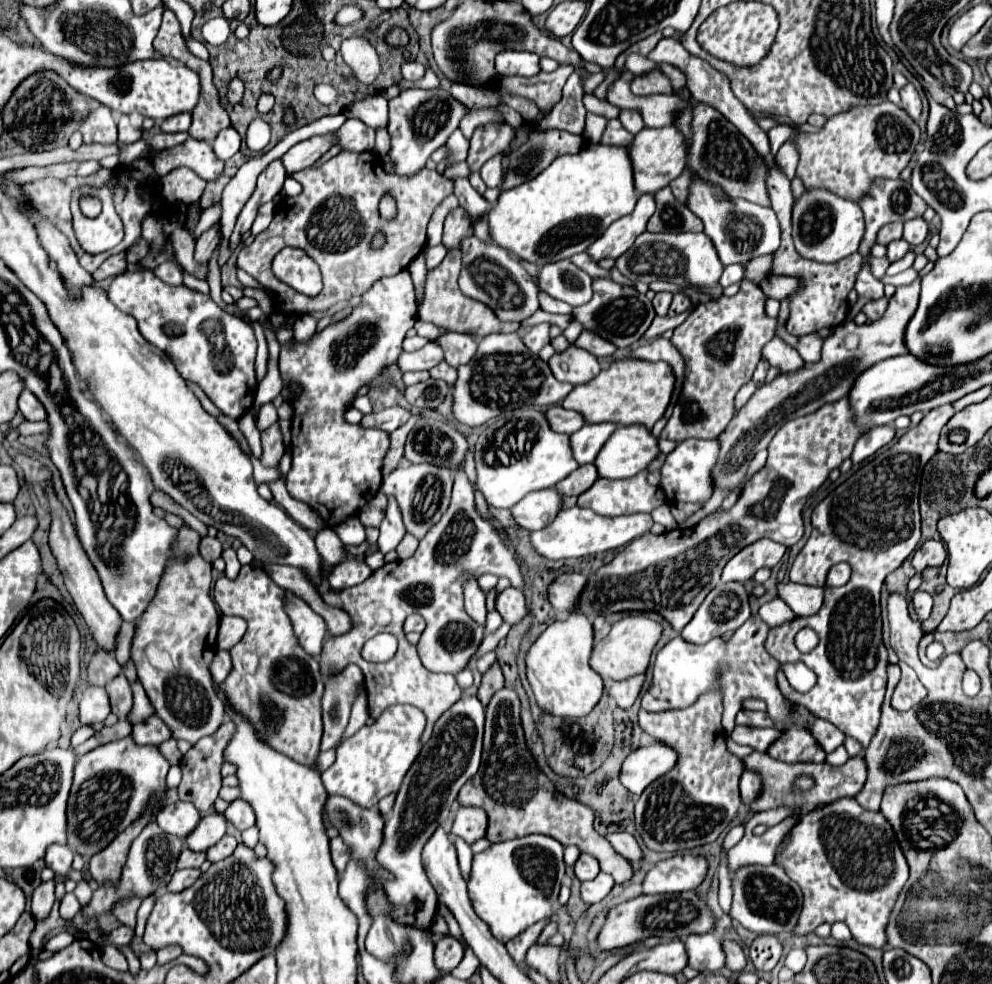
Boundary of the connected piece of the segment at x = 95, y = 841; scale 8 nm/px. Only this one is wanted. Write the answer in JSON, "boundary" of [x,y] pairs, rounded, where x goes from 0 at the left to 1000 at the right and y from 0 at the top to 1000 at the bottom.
{"boundary":[[[131,747],[83,767],[75,782],[75,798],[69,812],[69,861],[89,873],[139,834],[153,812],[157,814],[155,820],[165,820],[169,782],[171,775],[159,759],[139,757]]]}

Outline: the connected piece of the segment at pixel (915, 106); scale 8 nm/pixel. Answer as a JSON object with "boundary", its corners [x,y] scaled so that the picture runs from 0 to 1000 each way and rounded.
{"boundary":[[[915,84],[911,90],[907,90],[907,99],[909,99],[909,109],[911,109],[911,113],[913,113],[921,123],[925,123],[925,121],[927,121],[927,115],[929,115],[929,105],[927,105],[927,97],[925,97],[925,92],[921,90],[921,86]]]}

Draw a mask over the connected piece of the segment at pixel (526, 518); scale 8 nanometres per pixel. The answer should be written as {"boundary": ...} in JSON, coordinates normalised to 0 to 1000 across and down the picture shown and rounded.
{"boundary":[[[538,499],[538,503],[530,503],[530,507],[522,509],[516,517],[518,529],[532,538],[542,540],[556,532],[567,517],[567,503],[558,499]]]}

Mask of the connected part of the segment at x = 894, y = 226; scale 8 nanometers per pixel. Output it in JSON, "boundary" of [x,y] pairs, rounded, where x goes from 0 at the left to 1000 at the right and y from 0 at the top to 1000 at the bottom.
{"boundary":[[[897,227],[897,229],[889,231],[889,235],[885,237],[887,249],[893,249],[893,247],[899,247],[905,243],[909,243],[909,227]]]}

